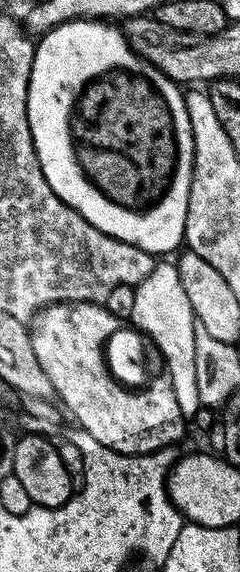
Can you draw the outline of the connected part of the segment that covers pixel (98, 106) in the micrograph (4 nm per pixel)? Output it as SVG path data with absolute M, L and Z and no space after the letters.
M100 18L68 20L39 37L28 83L28 121L33 145L41 170L50 184L51 190L66 202L66 206L70 206L78 214L82 214L82 218L86 218L86 222L90 222L92 226L97 227L110 238L120 239L132 246L141 247L144 251L153 254L172 251L175 253L184 244L186 206L190 200L190 182L194 162L194 138L192 137L190 116L186 114L184 92L181 85L177 84L175 80L159 72L148 60L135 55L128 47L128 41L124 39L121 29L119 27L111 28L108 24L111 23Z

